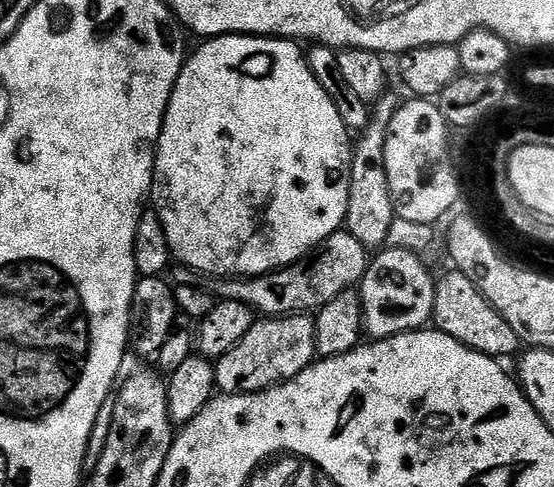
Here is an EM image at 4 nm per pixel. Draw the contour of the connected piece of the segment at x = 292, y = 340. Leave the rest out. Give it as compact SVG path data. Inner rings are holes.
M285 314L282 320L261 320L250 323L240 336L238 344L215 364L215 384L222 393L237 394L242 390L261 390L278 383L279 377L265 372L272 364L293 360L294 369L300 370L315 356L317 329L315 320L309 314ZM222 388L222 389L221 389Z

